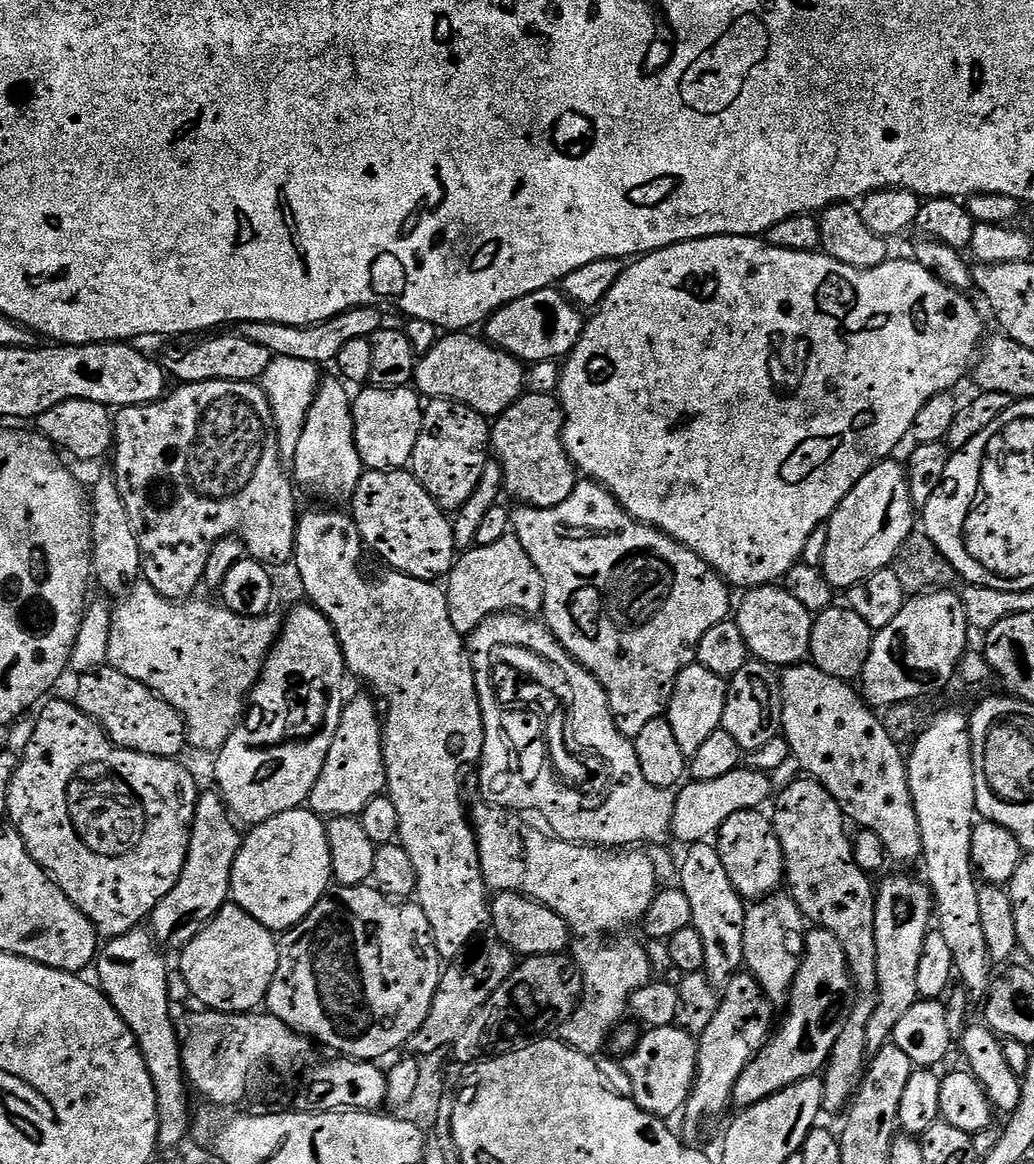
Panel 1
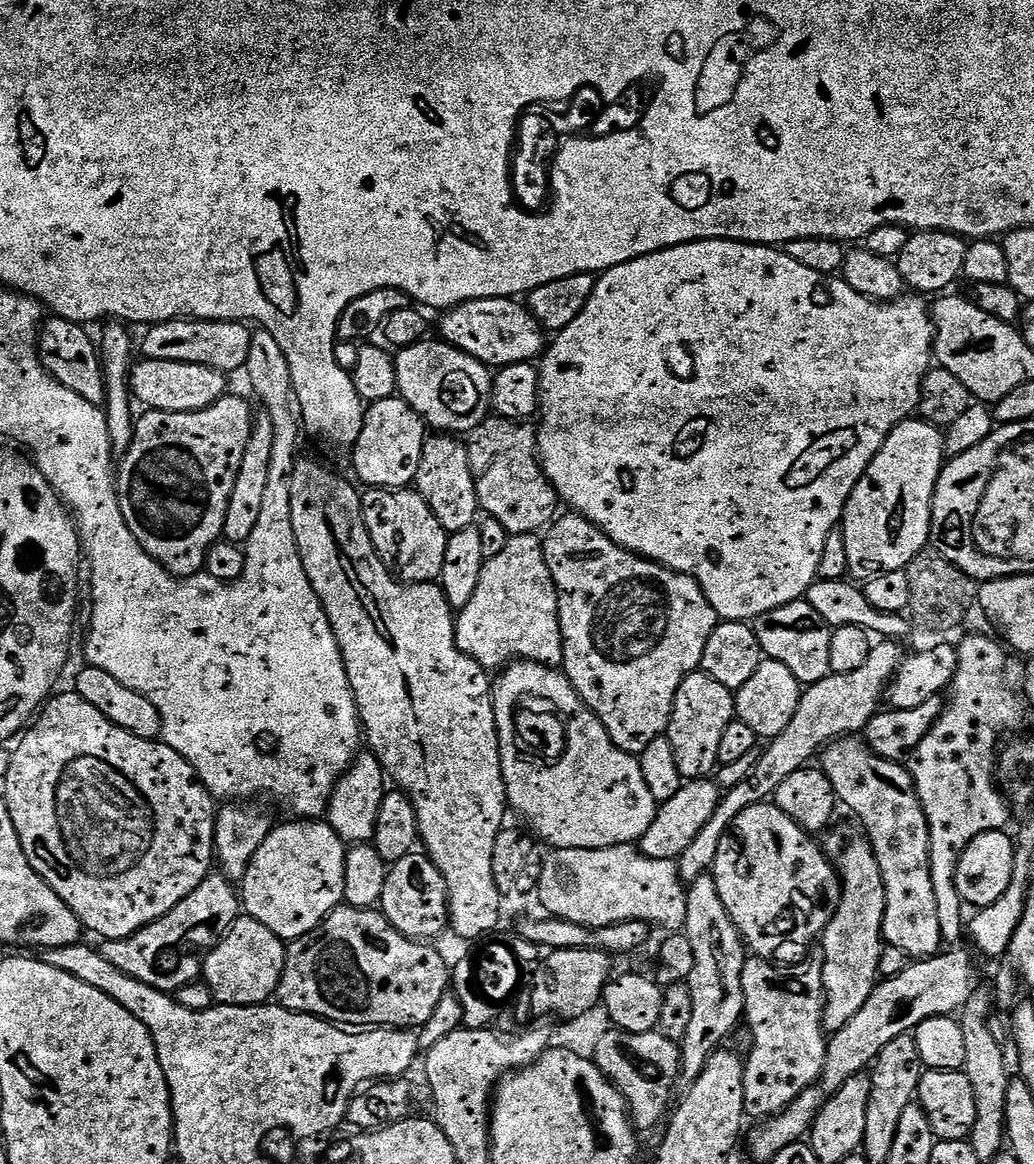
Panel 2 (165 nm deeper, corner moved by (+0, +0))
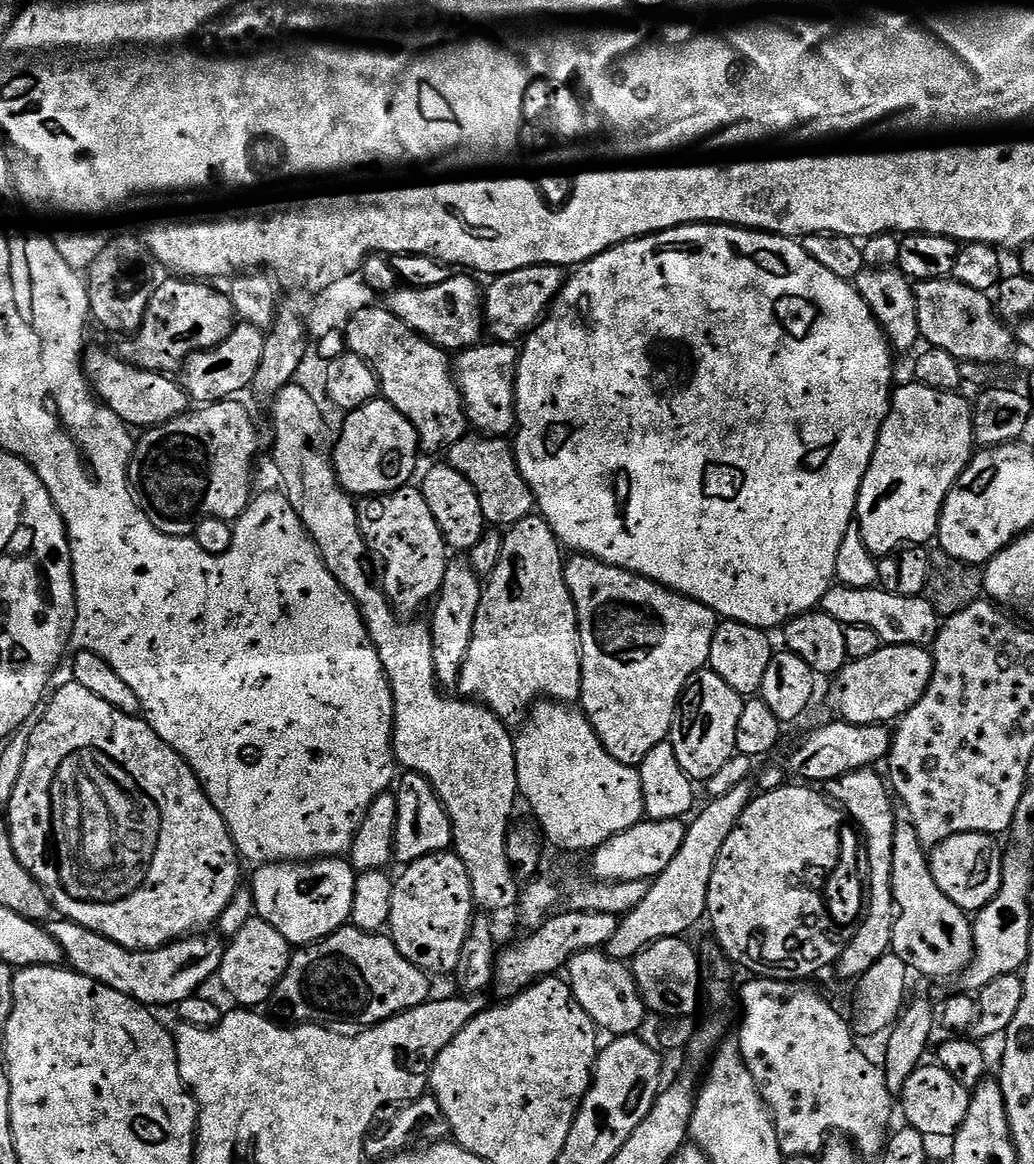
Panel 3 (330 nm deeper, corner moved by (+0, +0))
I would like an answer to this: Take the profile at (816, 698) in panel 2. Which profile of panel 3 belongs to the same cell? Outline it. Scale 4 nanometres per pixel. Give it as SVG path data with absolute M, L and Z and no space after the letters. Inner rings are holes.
M745 782L734 786L730 794L711 797L707 801L709 804L691 817L692 824L690 820L686 827L682 850L678 850L678 854L674 854L674 859L670 861L670 866L666 866L666 870L662 870L662 874L649 883L648 893L642 898L641 904L619 921L614 936L606 945L608 955L616 960L631 961L655 940L683 937L688 934L684 932L690 931L699 920L705 919L710 878L714 874L718 854L753 799L754 791L752 792L750 785L751 783Z

